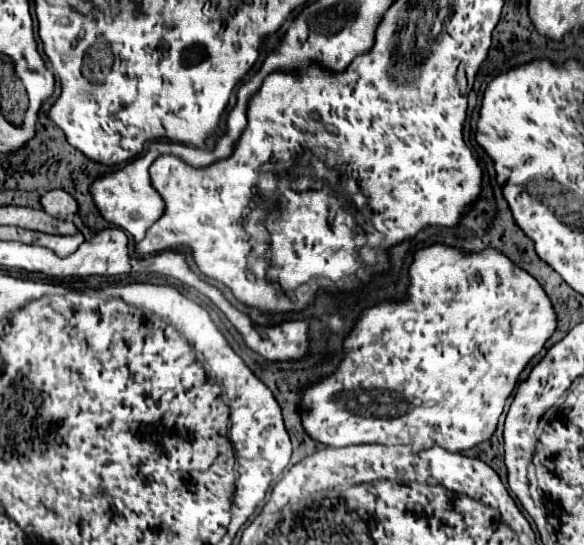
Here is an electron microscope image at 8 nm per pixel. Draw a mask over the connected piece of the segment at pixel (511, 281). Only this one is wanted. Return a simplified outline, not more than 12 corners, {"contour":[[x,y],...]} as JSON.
{"contour":[[496,249],[416,251],[302,393],[330,447],[472,449],[556,331]]}

